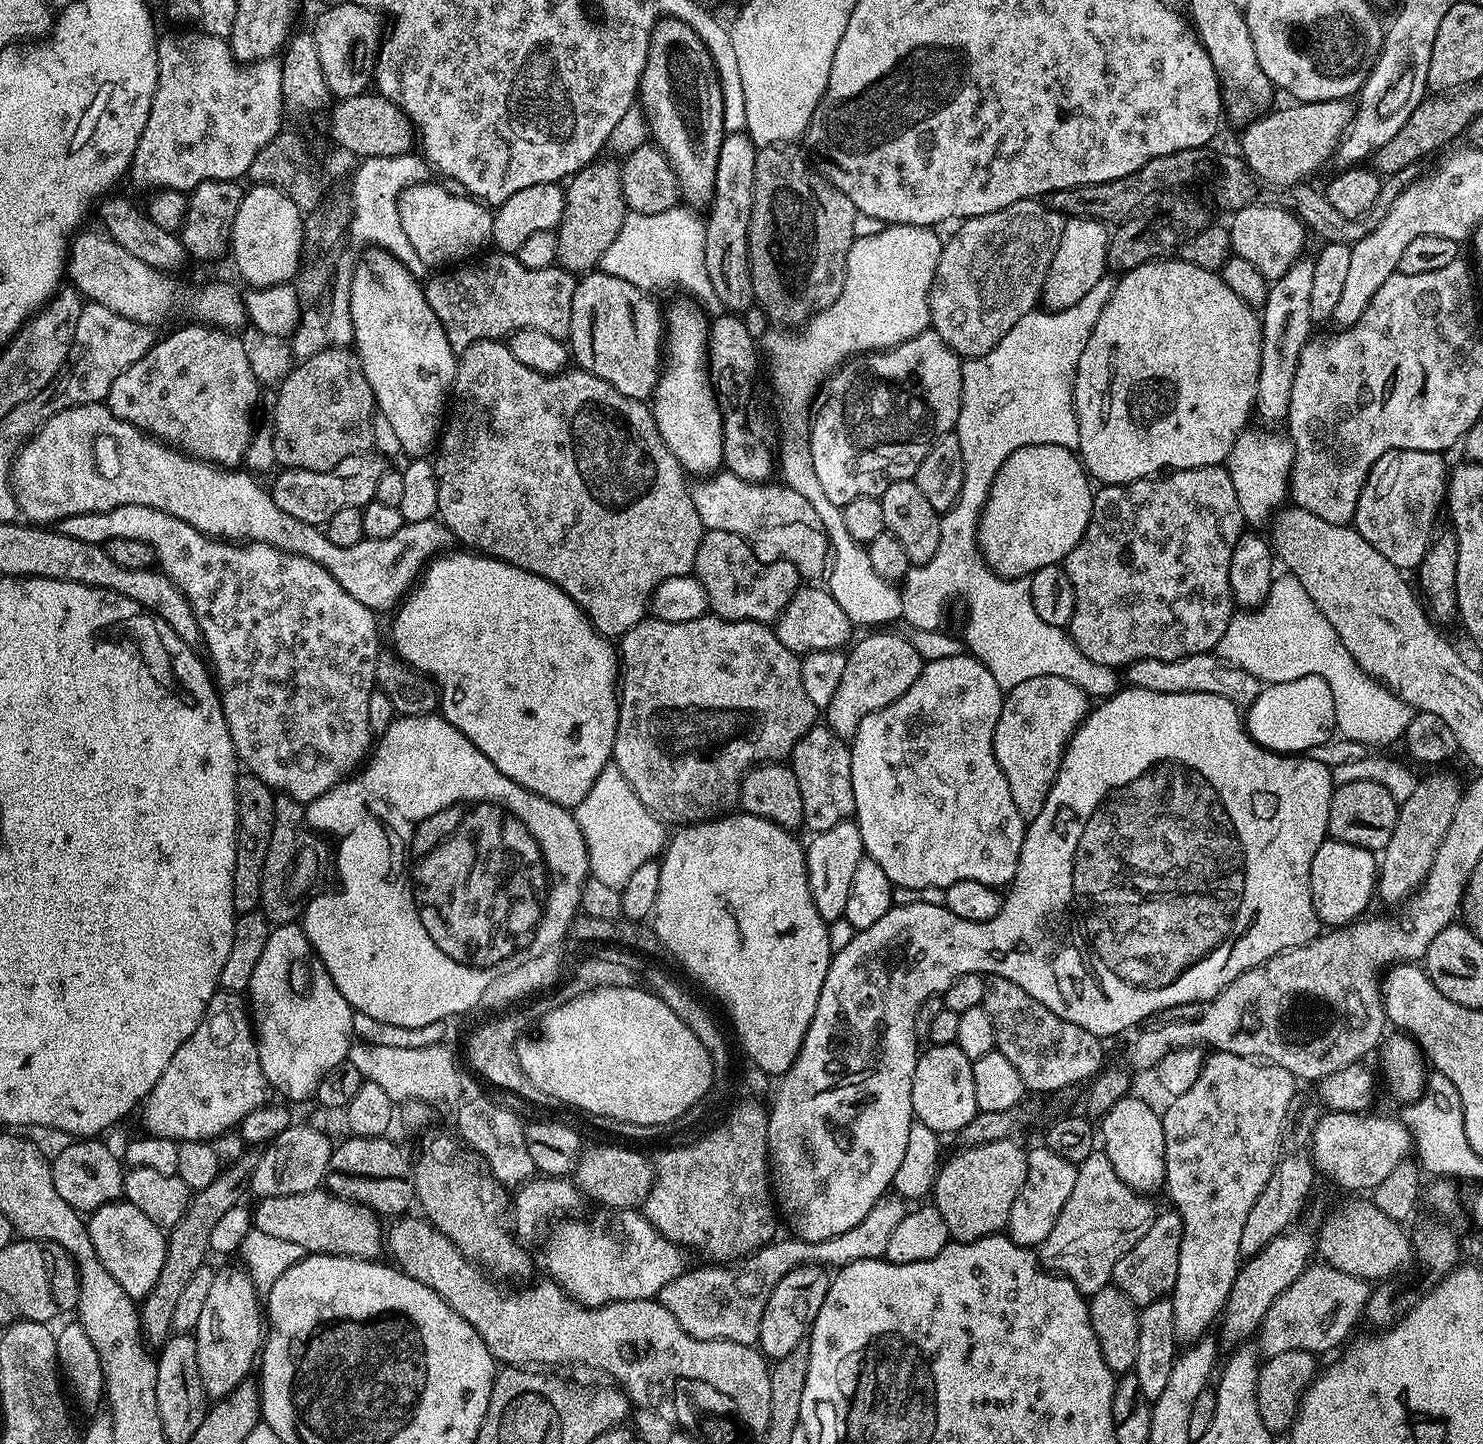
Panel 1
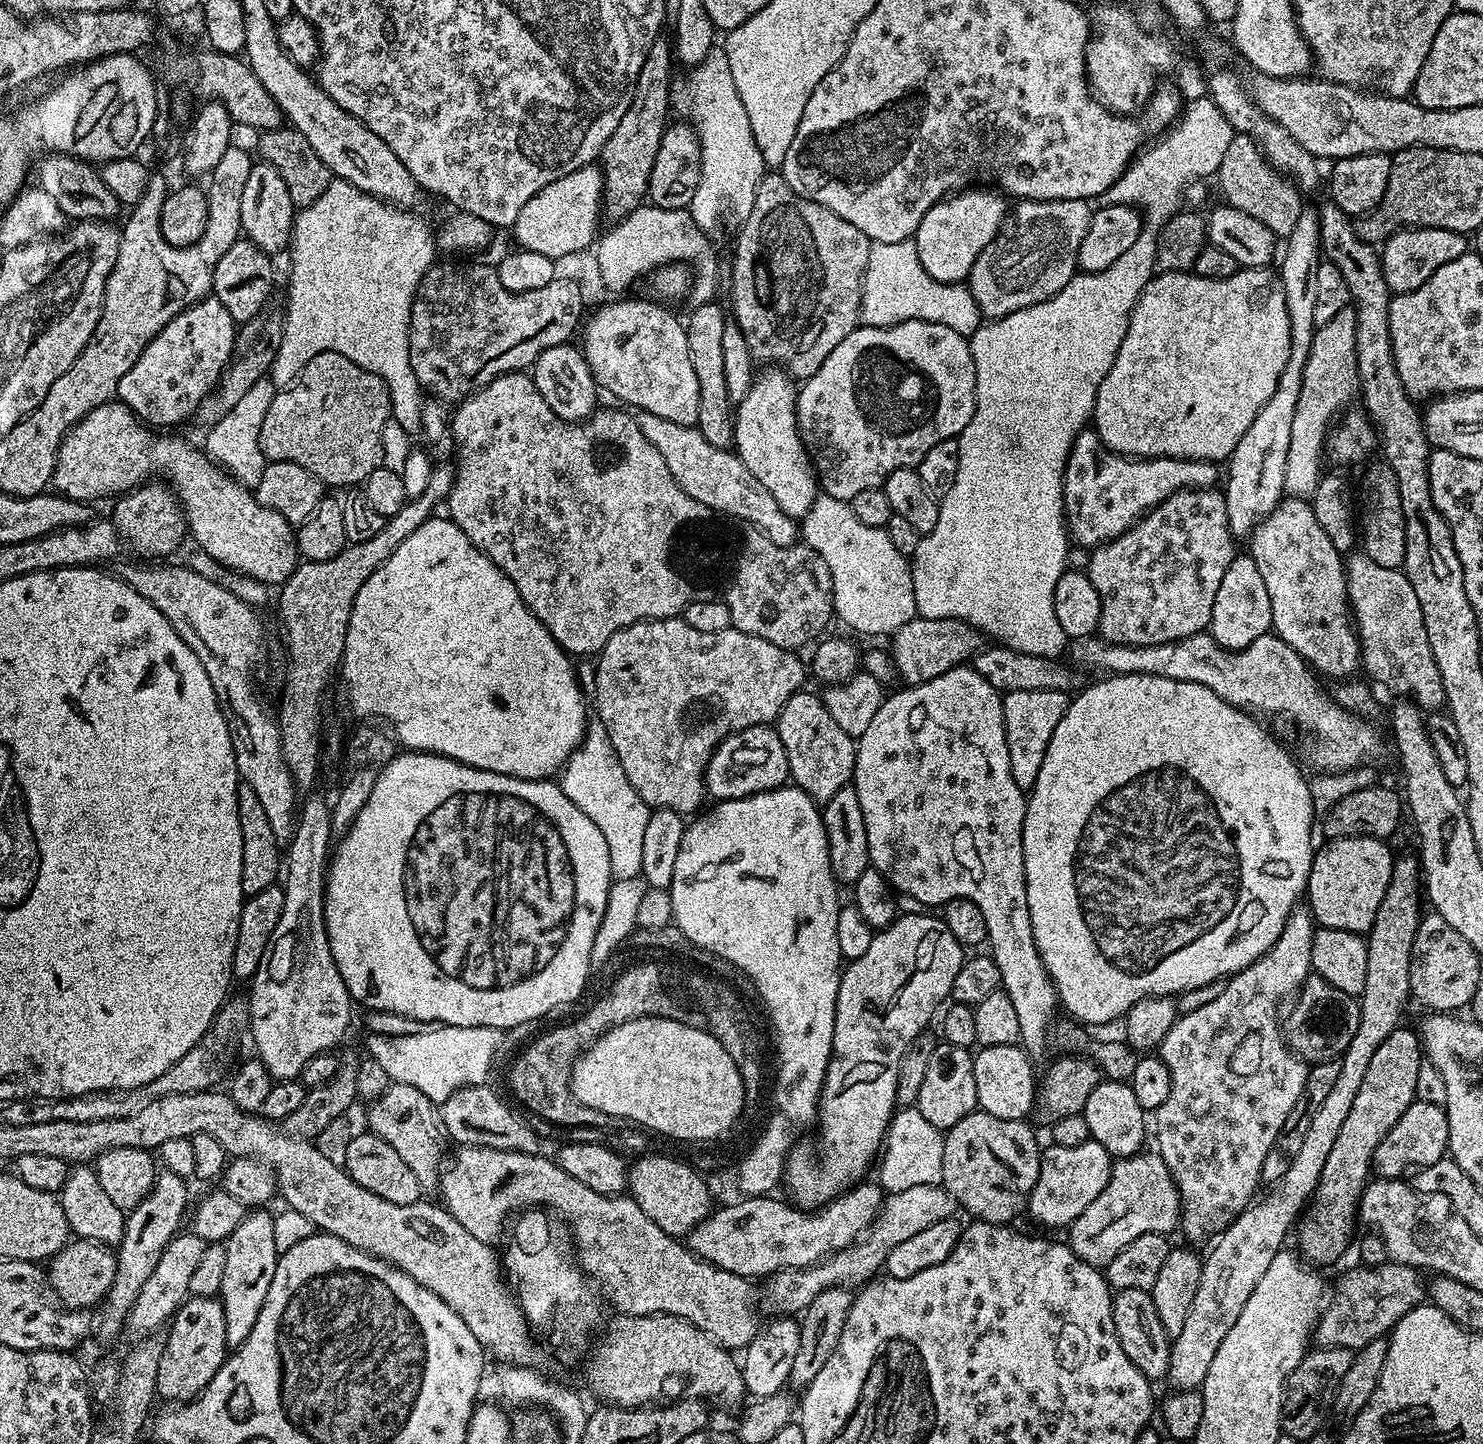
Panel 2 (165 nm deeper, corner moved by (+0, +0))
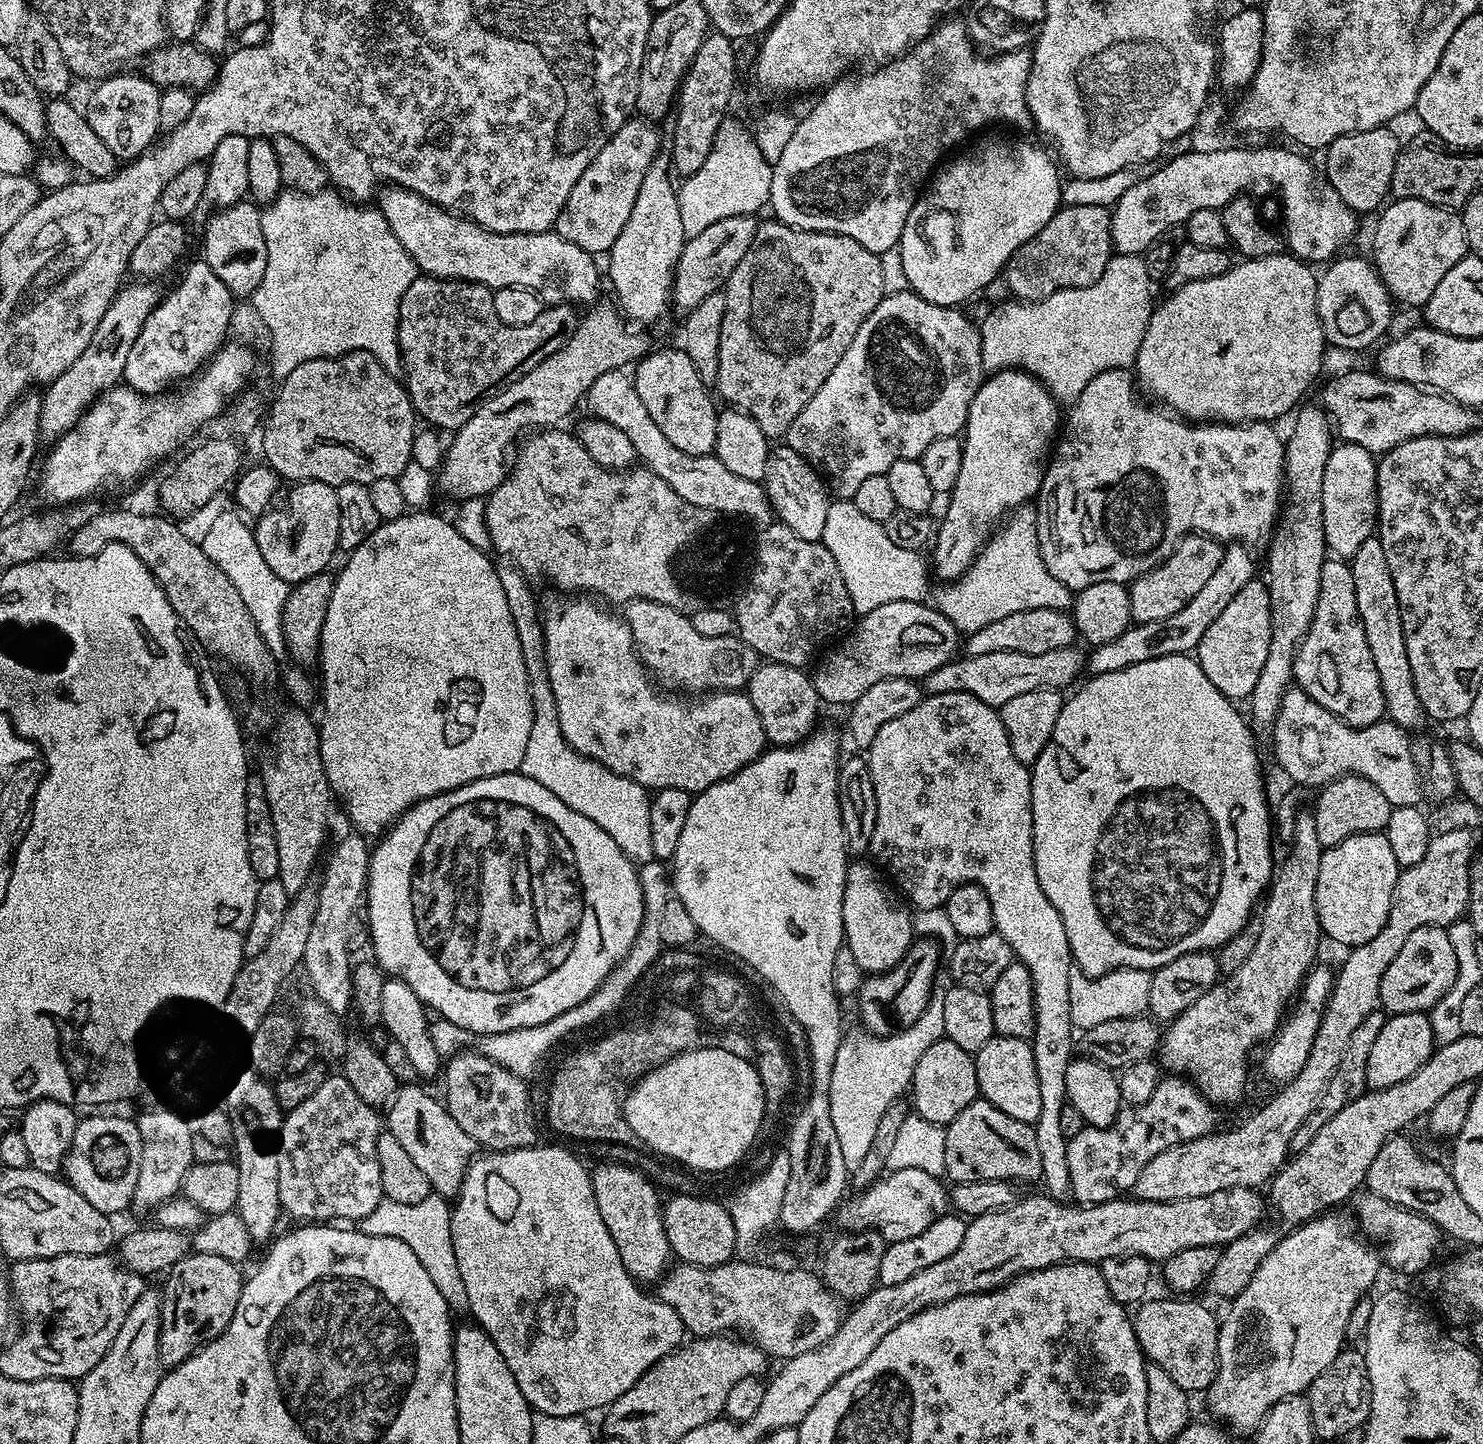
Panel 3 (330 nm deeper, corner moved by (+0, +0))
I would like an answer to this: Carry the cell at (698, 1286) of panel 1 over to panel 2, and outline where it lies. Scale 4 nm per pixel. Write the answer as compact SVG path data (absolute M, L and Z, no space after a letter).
M940 1184L913 1186L910 1190L887 1193L876 1220L855 1244L841 1252L833 1252L831 1256L808 1268L789 1268L767 1277L764 1296L762 1292L763 1307L765 1304L770 1311L776 1312L772 1314L800 1314L810 1306L810 1302L814 1302L814 1298L818 1298L818 1294L822 1294L822 1290L838 1287L851 1289L852 1284L863 1285L883 1269L894 1246L907 1242L913 1234L919 1234L938 1222L953 1219L956 1212L956 1200Z

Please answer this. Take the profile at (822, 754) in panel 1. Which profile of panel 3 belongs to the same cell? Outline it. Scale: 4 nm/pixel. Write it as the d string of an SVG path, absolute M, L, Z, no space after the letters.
M771 662L761 663L748 679L746 694L750 702L754 702L754 710L758 710L758 718L762 718L762 728L769 745L802 744L817 727L816 715L822 708L822 701L815 690L813 677L804 668Z

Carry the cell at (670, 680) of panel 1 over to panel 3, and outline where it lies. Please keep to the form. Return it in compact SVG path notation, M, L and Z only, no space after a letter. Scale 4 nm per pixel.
M631 600L623 609L622 618L628 623L641 662L665 689L679 690L684 694L740 690L747 685L758 666L756 651L746 646L743 640L735 635L705 638L694 630L691 619L685 613L662 602Z

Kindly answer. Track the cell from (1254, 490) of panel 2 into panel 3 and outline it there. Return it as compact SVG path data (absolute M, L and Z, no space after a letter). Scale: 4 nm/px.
M1232 542L1225 547L1224 557L1214 570L1214 574L1190 602L1172 614L1170 618L1160 619L1158 622L1148 622L1132 625L1112 642L1095 645L1086 658L1086 668L1091 675L1113 673L1114 670L1126 669L1138 662L1150 661L1153 658L1193 653L1202 640L1202 635L1210 628L1211 623L1218 619L1218 614L1226 610L1226 605L1234 599L1234 594L1246 586L1257 575L1256 564L1247 547L1239 542Z

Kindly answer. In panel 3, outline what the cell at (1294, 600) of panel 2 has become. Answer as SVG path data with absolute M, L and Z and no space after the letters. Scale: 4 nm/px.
M1325 559L1318 606L1314 610L1310 630L1296 651L1292 675L1295 683L1311 700L1350 726L1365 728L1385 719L1384 694L1382 682L1378 680L1378 666L1374 666L1370 646L1366 646L1366 630L1362 630L1362 618L1358 618L1352 565L1343 559Z

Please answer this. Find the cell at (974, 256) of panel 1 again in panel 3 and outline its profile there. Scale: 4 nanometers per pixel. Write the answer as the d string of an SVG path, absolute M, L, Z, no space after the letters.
M1075 203L1061 207L1060 211L1046 222L1046 226L1030 242L1026 242L1015 254L1008 259L1002 273L1002 280L1008 283L1008 288L1013 292L1015 299L1020 302L1041 300L1055 292L1067 288L1085 288L1098 278L1102 278L1102 270L1106 270L1109 260L1113 259L1112 247L1112 213L1103 204Z

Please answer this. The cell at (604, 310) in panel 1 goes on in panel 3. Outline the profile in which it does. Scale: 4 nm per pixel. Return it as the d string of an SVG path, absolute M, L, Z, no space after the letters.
M678 346L660 348L644 356L636 364L634 383L642 406L650 410L650 418L658 422L662 434L691 456L710 456L716 451L717 405L712 405L713 393L702 382L700 372L694 370L694 362Z

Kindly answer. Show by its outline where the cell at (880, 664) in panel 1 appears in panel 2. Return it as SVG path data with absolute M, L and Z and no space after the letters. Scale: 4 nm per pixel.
M922 615L891 633L891 640L893 666L897 668L899 679L908 686L930 682L930 678L938 678L938 674L946 674L946 670L967 665L986 644L984 633L971 624L961 620L935 620Z

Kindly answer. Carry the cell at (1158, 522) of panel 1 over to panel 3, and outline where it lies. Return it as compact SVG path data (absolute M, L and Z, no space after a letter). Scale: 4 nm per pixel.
M1185 536L1157 568L1151 568L1137 580L1131 581L1128 593L1133 621L1137 624L1158 622L1177 614L1178 610L1190 602L1190 598L1194 598L1194 594L1198 594L1198 590L1202 590L1202 586L1206 586L1206 581L1213 576L1214 570L1218 570L1224 550L1225 545L1211 536Z

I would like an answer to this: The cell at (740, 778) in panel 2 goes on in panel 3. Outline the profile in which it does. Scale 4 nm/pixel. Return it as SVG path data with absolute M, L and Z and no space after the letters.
M564 594L556 596L542 604L544 657L550 690L554 690L558 726L573 750L630 777L643 788L673 788L693 794L705 792L719 780L730 778L766 751L768 739L762 728L762 718L758 718L754 702L750 702L743 691L713 690L699 698L685 698L661 690L650 679L648 669L641 662L628 623L623 618L617 613L615 616L607 612L612 610L584 594L575 598Z

